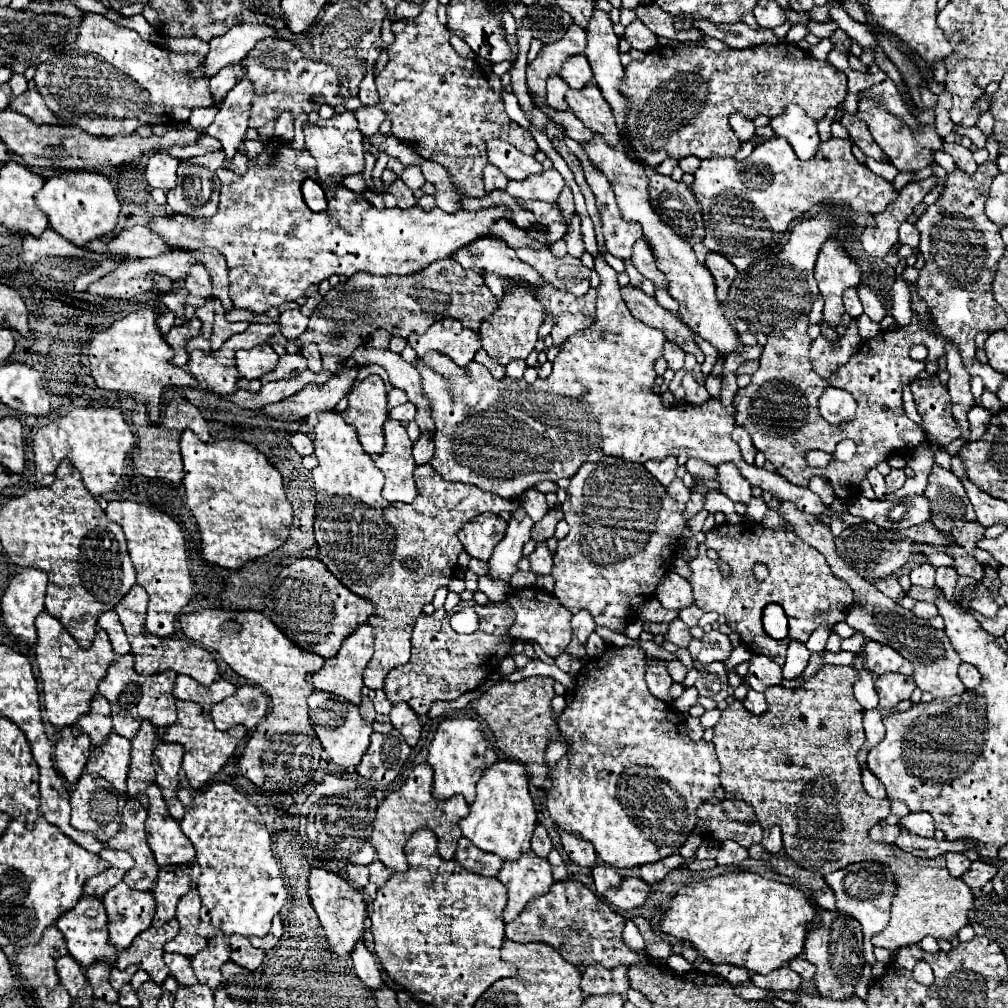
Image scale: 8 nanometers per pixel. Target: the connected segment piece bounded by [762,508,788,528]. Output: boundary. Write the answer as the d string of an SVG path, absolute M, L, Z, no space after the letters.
M768 508L768 512L766 512L762 524L768 526L768 528L784 528L784 526L788 526L784 520L782 520L782 522L778 520L778 512L776 512L774 508Z

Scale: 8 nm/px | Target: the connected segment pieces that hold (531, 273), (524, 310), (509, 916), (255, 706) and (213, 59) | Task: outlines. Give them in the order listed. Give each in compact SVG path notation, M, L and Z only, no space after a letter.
M488 236L488 240L476 240L476 244L462 248L452 258L458 260L462 268L468 268L474 272L484 272L484 274L494 272L504 280L520 278L532 286L544 286L544 280L540 278L540 274L532 266L518 260L516 252L504 240L498 240L494 236L492 238Z
M524 284L506 288L504 298L498 304L498 310L480 324L482 348L488 352L490 358L494 358L502 366L506 366L516 358L528 358L538 340L538 328L544 322L544 316L546 310L540 306L540 302Z
M526 852L520 860L504 862L498 880L508 888L508 904L504 910L504 924L512 922L528 904L528 900L542 896L554 884L548 860L540 860Z
M246 684L240 686L234 696L222 700L220 704L214 704L210 714L218 730L228 730L236 724L242 724L252 730L266 716L266 710L268 696L262 692L262 688Z
M266 24L232 26L224 36L210 40L210 52L206 56L204 68L200 68L200 72L192 72L192 76L216 76L224 66L246 58L248 52L256 48L256 42L264 38L276 38L276 30Z

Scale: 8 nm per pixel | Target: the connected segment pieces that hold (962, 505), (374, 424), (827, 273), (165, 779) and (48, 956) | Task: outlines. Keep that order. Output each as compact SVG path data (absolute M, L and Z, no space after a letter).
M936 464L928 474L924 496L930 500L930 520L940 532L950 532L952 528L960 528L960 524L976 518L962 482L950 470Z
M368 376L356 384L348 394L348 408L342 416L346 424L354 424L364 450L370 456L378 456L384 450L382 424L388 420L386 388L382 378Z
M830 238L824 242L818 254L814 278L818 282L820 294L826 300L824 320L832 328L836 328L844 314L842 292L846 288L854 288L860 284L862 268L858 266L856 260L850 258L850 254L844 250L844 246L836 238Z
M158 740L158 746L154 750L154 770L156 770L156 784L162 790L162 796L168 804L168 814L174 820L182 820L184 816L184 806L176 798L178 790L178 772L182 764L182 754L184 750L180 744L168 744L164 740Z
M48 928L42 936L42 940L34 946L26 946L24 950L18 952L16 964L20 968L20 974L28 984L36 990L38 986L54 988L58 986L58 976L56 976L56 960L60 956L66 956L66 940L60 934L60 930Z

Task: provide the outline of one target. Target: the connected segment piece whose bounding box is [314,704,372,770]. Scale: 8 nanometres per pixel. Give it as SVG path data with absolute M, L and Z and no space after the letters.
M352 704L352 708L348 708L348 716L344 716L340 724L328 724L328 728L324 728L324 724L316 724L314 732L332 762L344 770L354 770L370 744L372 724L364 722L358 706Z

